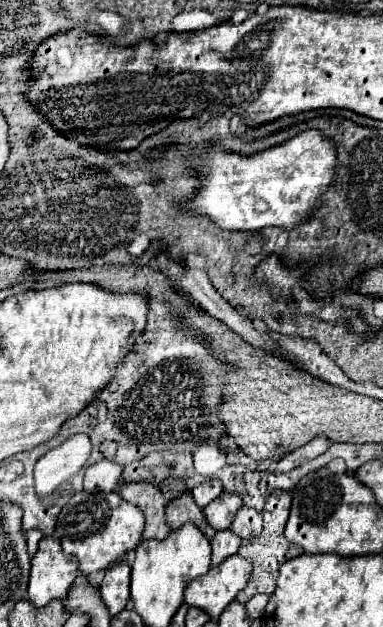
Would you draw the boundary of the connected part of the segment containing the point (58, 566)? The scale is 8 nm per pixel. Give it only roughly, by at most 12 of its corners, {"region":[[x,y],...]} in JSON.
{"region":[[44,536],[32,558],[28,598],[64,600],[78,560]]}

